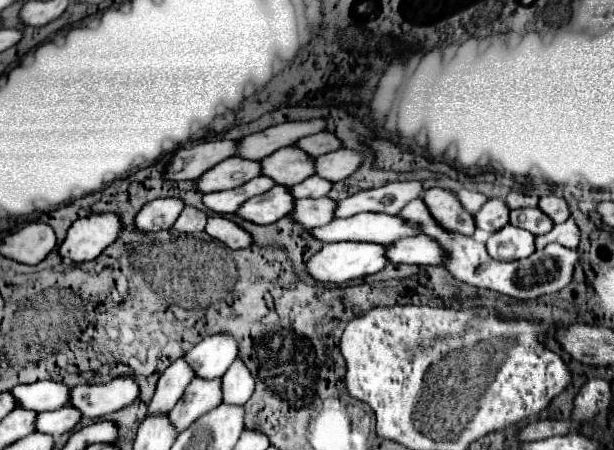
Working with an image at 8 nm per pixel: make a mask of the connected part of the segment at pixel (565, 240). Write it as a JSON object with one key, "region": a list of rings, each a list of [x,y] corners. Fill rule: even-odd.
{"region":[[[569,218],[563,224],[555,224],[551,232],[547,232],[543,236],[537,236],[535,244],[537,244],[537,248],[545,248],[551,242],[559,242],[567,248],[577,248],[579,240],[581,240],[581,230],[579,230],[577,222],[573,218]]]}

